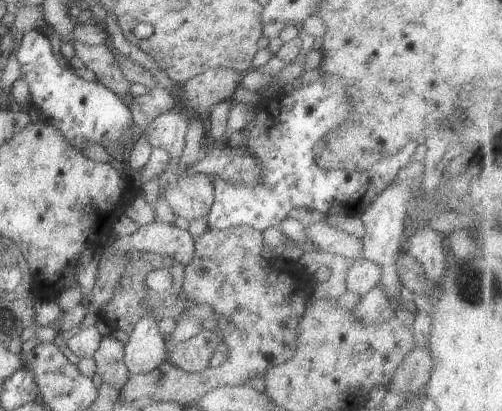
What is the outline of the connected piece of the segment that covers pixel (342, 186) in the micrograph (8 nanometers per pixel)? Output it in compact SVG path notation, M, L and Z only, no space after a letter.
M319 74L316 80L312 80L310 85L302 84L301 86L296 79L291 80L291 83L292 86L298 86L298 88L292 92L280 91L275 97L265 98L261 103L256 104L252 122L243 129L244 136L246 136L244 152L248 152L250 156L254 156L260 162L262 174L256 180L256 184L236 186L236 184L230 184L218 176L213 176L214 202L206 216L210 229L226 230L226 228L234 226L250 226L250 228L263 231L270 226L277 226L282 219L288 216L288 212L296 207L308 208L308 210L322 212L325 216L331 217L342 217L346 214L360 216L364 212L364 208L368 204L372 204L372 200L393 183L400 168L404 168L404 164L408 164L412 160L414 148L402 149L394 154L394 160L380 160L376 166L372 166L364 172L362 170L350 172L346 169L327 171L316 166L312 148L324 136L334 132L338 126L342 126L352 112L350 98L346 96L346 83L338 76L322 76L322 74Z

